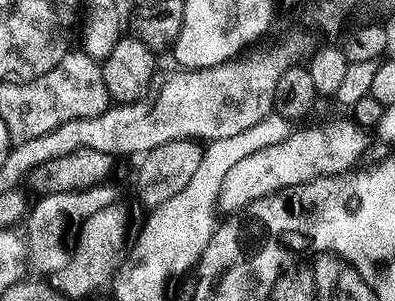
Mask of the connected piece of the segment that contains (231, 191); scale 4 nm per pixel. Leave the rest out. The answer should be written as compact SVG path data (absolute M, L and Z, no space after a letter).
M348 120L330 125L327 129L295 128L280 143L264 147L264 151L252 151L240 159L228 171L224 187L220 189L218 208L223 214L239 212L261 197L270 197L282 189L307 185L318 177L334 177L337 173L348 173L362 157L366 149L366 137L361 125Z

